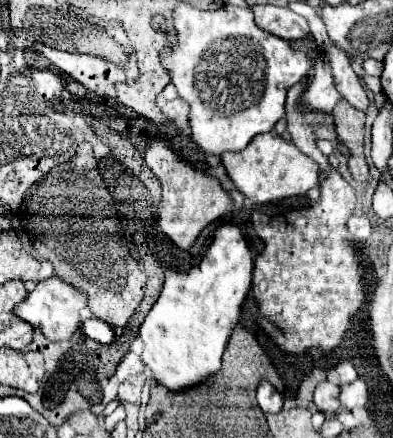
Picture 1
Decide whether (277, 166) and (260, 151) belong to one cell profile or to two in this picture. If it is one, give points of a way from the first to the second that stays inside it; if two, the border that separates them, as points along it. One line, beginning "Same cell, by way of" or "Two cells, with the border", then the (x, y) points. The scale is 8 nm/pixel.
Same cell, by way of (274, 170)

